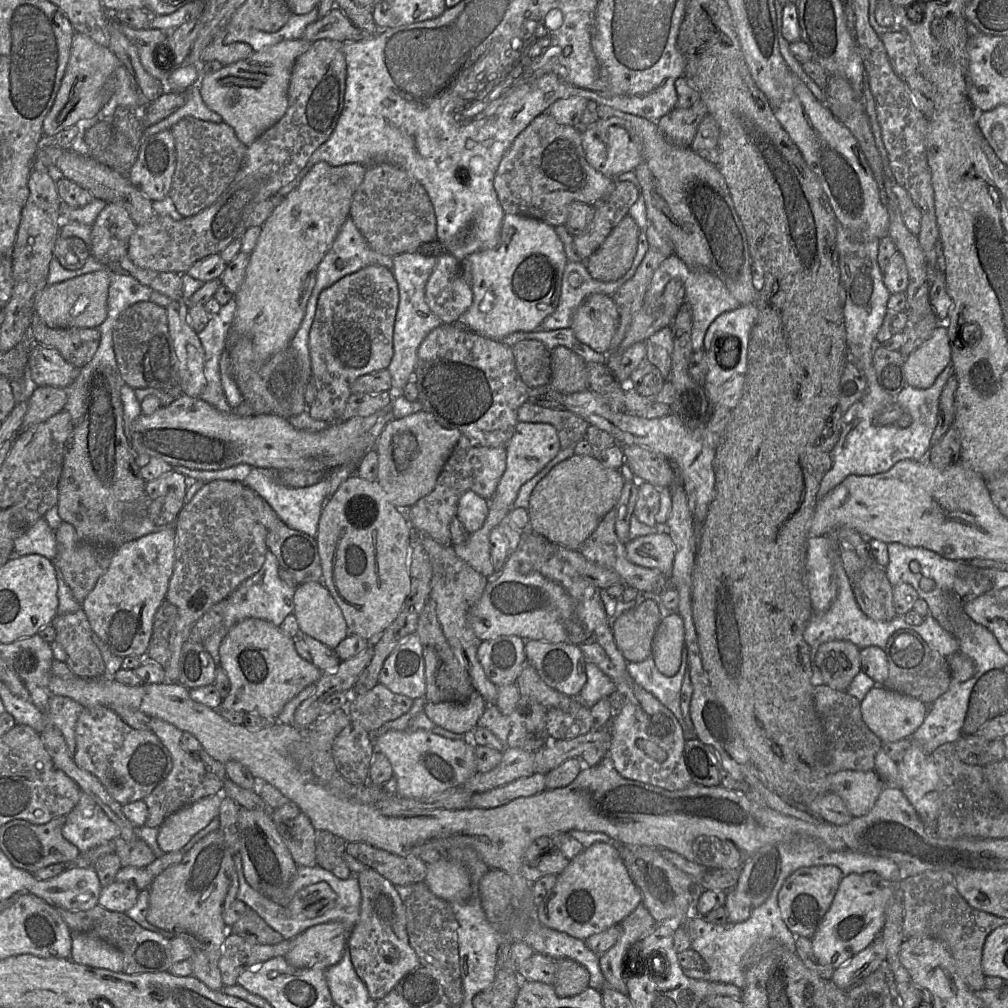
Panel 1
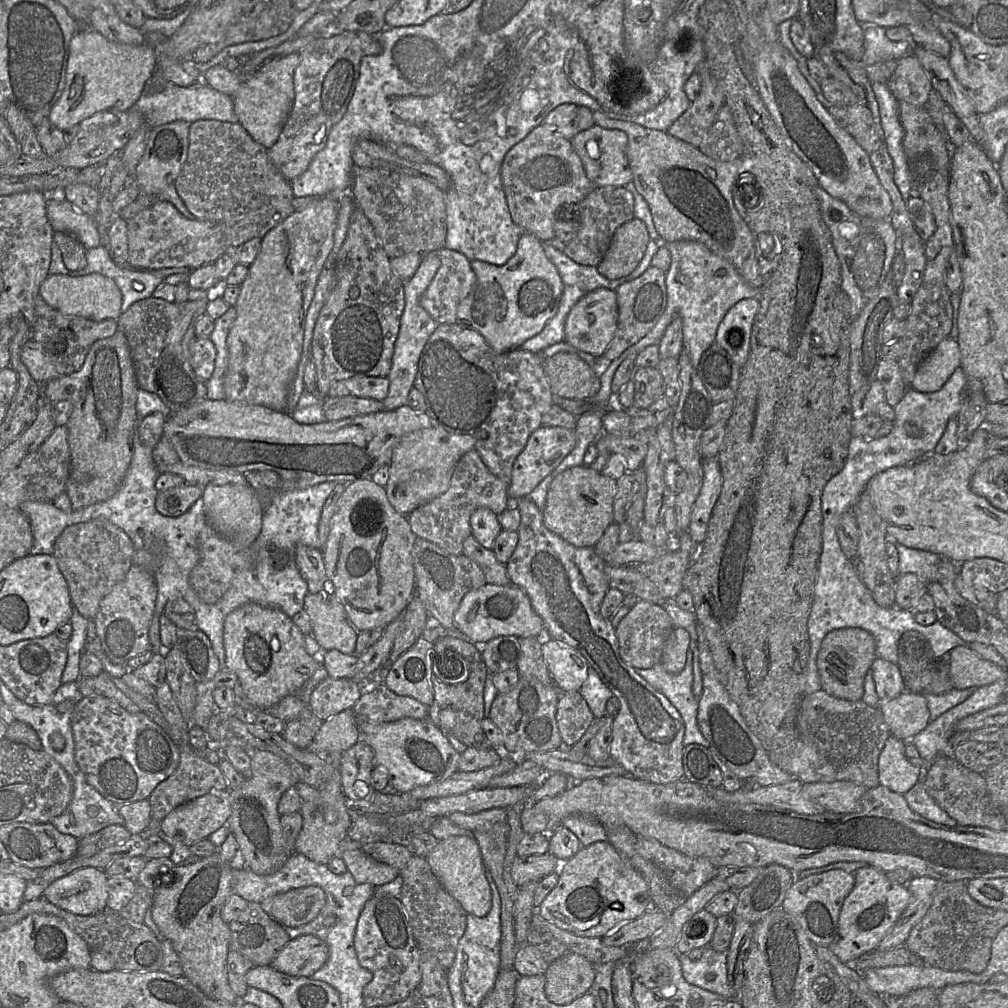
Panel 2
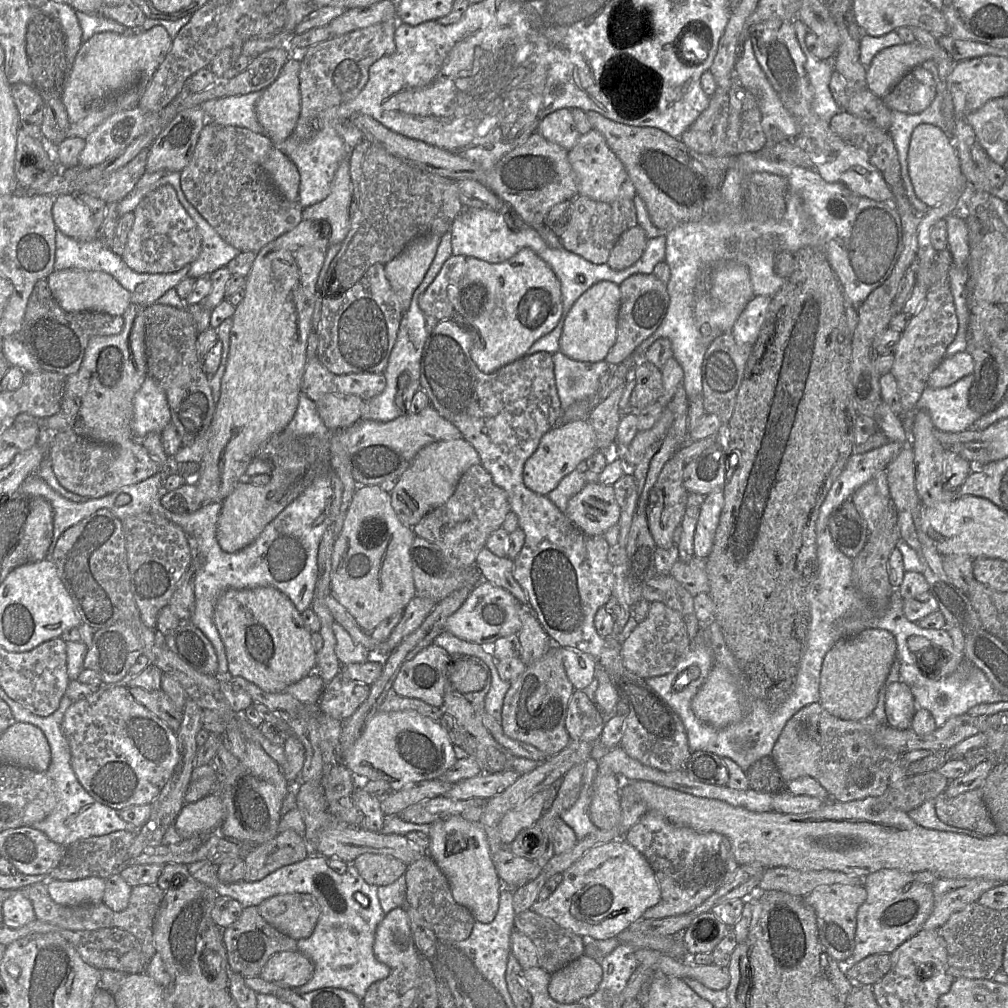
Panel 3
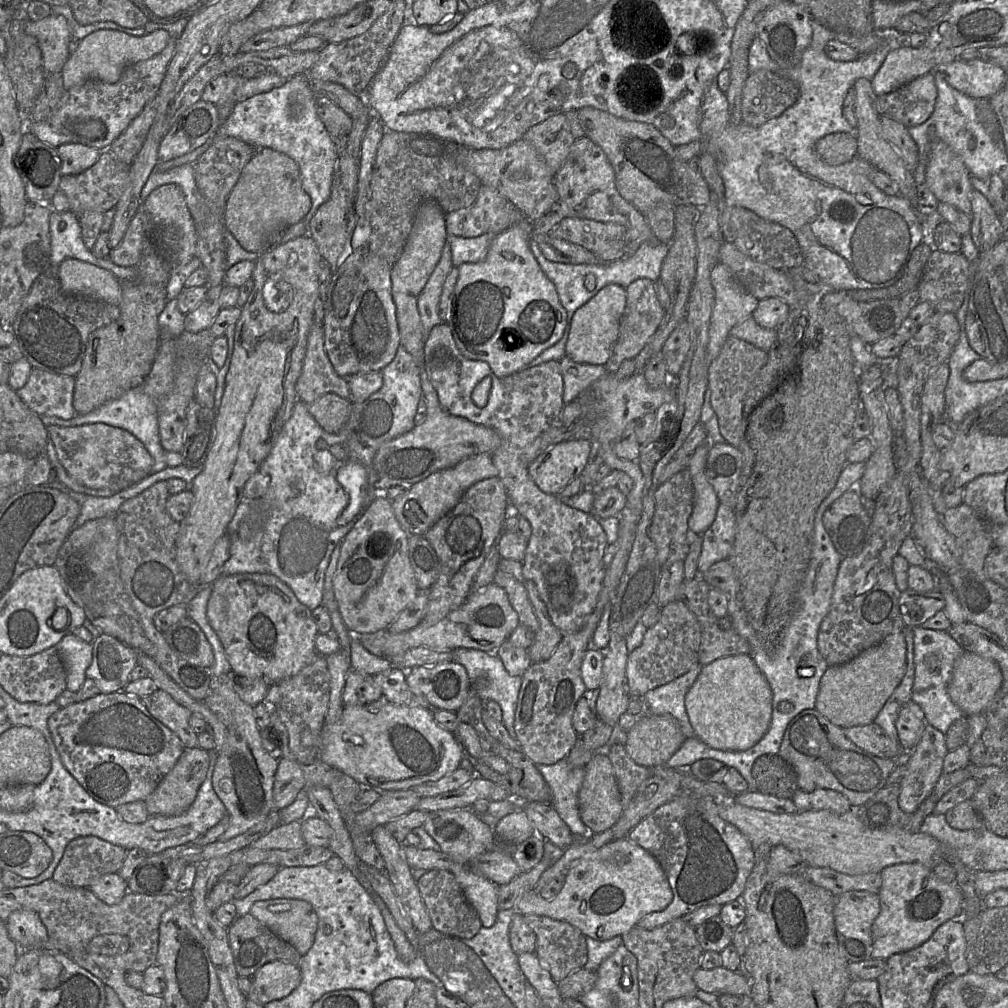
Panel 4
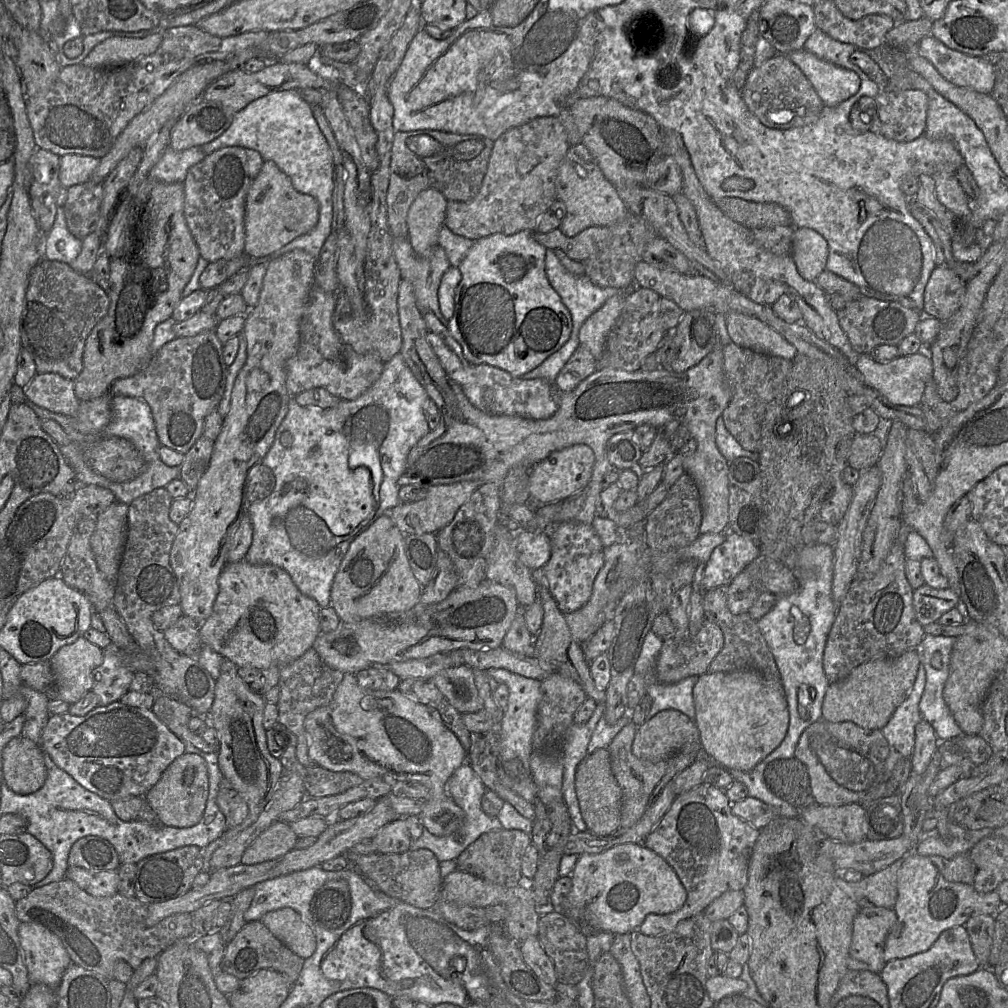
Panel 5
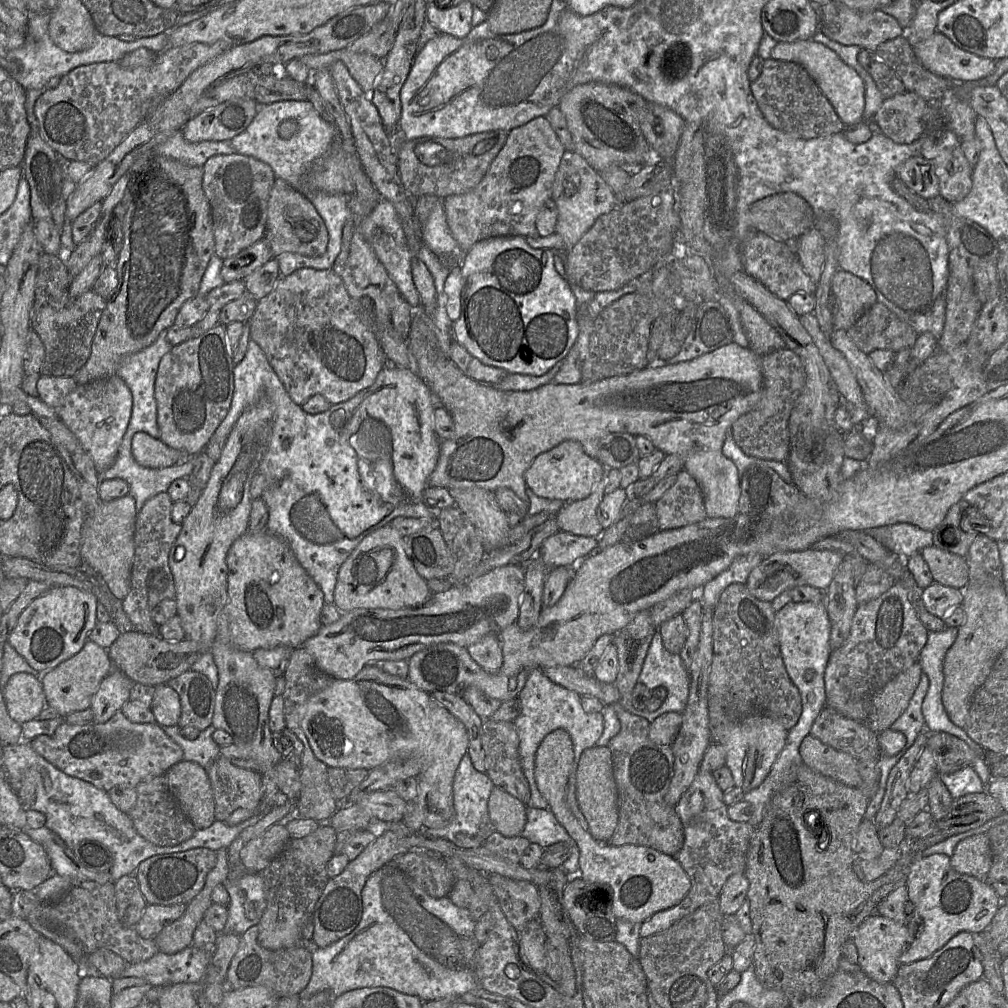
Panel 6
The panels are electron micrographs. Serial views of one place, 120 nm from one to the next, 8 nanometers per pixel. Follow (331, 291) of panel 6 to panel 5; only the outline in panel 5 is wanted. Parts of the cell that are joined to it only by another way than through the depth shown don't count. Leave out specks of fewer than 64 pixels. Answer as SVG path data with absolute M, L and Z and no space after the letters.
M314 285L300 321L297 352L286 364L286 386L292 396L314 388L324 388L340 400L352 401L367 391L380 377L384 362L375 354L358 354L344 343L333 326L335 293Z

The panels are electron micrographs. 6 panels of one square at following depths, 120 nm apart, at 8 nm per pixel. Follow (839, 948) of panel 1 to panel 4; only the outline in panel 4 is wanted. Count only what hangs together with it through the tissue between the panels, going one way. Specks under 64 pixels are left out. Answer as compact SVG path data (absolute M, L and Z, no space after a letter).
M901 863L884 868L880 875L880 913L871 928L871 958L887 960L893 954L916 948L946 921L963 918L964 897L961 890L955 883L939 879L933 867L921 863Z

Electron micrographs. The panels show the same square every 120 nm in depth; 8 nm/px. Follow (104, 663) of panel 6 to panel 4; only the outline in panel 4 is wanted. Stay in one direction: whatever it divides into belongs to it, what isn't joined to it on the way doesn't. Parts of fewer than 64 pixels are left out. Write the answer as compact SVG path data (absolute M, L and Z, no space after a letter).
M68 634L55 647L66 669L66 689L78 692L87 678L86 670L92 663L92 644Z

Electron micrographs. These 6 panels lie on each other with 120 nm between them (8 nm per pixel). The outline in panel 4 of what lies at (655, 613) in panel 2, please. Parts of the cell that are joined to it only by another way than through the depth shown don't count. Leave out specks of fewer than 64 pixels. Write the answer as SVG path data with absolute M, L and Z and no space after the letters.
M680 601L661 607L659 621L647 629L639 647L628 654L626 683L629 696L644 695L687 673L699 663L701 627L695 615Z

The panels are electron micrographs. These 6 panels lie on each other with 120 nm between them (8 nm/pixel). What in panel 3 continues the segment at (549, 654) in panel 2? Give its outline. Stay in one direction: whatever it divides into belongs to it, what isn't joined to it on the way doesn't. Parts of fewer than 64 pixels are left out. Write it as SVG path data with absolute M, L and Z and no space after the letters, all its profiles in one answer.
M559 648L568 679L575 690L583 691L595 677L595 659L576 648Z

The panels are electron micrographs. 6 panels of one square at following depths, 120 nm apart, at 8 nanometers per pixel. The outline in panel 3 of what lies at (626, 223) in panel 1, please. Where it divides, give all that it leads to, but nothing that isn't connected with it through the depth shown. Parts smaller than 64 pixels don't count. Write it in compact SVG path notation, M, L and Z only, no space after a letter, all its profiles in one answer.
M639 225L624 231L612 248L606 264L613 270L632 266L642 256L647 241L645 231Z

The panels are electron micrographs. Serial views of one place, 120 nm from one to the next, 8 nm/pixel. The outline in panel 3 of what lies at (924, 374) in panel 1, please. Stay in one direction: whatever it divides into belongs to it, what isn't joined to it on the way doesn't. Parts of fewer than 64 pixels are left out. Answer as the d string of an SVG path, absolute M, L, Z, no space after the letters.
M966 351L946 356L929 375L927 387L939 389L951 386L964 376L973 374L973 371L973 358Z

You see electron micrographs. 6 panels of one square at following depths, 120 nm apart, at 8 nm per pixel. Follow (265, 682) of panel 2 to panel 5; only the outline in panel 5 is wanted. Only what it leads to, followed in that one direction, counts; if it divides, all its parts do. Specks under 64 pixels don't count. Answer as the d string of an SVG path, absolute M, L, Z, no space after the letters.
M244 559L227 563L219 576L218 584L219 592L212 613L201 623L199 635L202 645L211 647L238 667L266 669L289 664L313 647L321 633L319 621L321 607L317 601L304 595L289 573L281 567L272 564L254 565Z

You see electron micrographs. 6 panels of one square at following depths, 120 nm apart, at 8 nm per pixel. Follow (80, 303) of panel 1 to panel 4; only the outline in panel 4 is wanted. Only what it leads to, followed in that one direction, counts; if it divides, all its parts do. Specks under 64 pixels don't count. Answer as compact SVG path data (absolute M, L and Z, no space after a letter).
M66 259L58 269L62 289L70 294L119 306L122 284L108 270L77 259Z

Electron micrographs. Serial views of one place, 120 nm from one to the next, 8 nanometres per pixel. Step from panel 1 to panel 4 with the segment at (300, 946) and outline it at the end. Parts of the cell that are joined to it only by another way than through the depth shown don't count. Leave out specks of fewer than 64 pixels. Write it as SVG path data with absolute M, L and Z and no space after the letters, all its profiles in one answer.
M275 960L264 964L251 977L251 988L245 994L249 999L261 1006L280 1000L296 989L301 981L298 966Z

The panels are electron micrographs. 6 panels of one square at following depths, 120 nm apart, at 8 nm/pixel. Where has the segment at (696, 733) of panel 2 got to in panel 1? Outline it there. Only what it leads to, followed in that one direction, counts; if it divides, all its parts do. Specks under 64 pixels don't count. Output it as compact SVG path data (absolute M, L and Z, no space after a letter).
M687 648L682 649L682 662L674 676L663 675L656 667L653 656L642 662L628 662L627 670L633 679L646 691L653 694L677 718L684 732L685 740L697 738L695 728L687 729L680 707L680 692L687 669Z

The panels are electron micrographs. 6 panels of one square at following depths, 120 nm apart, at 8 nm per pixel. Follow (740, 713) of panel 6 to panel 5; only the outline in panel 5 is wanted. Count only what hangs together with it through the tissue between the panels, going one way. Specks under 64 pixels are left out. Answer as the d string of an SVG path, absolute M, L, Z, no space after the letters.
M719 586L707 590L703 597L703 609L707 619L717 624L723 633L723 647L711 662L710 672L733 672L737 670L753 669L760 672L766 679L781 682L780 673L759 627L757 620L747 612L733 614L727 606L728 586Z

